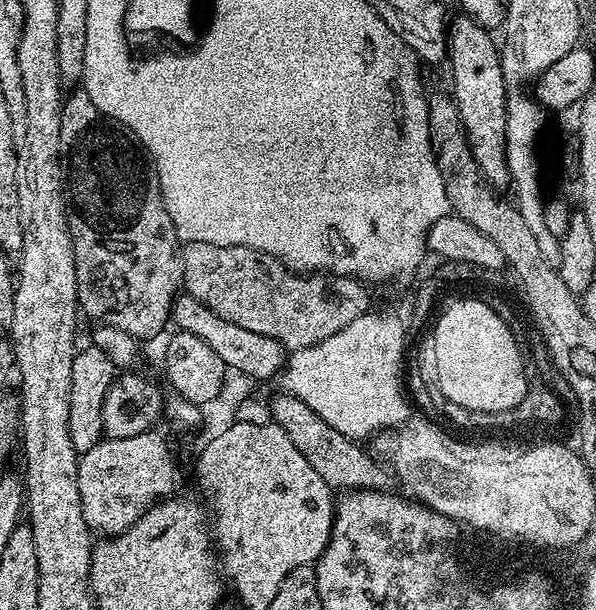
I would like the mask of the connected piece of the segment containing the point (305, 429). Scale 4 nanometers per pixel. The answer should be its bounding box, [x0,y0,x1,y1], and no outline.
[269,393,389,492]

